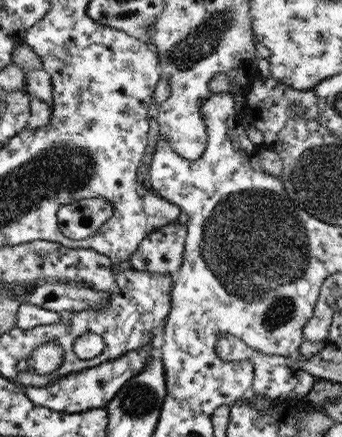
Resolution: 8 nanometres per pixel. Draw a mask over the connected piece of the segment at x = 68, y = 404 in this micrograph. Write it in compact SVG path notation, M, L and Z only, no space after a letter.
M150 340L136 351L125 353L119 358L98 364L98 366L62 376L48 386L24 386L24 393L30 401L36 403L36 406L43 406L54 412L65 414L77 414L105 407L118 394L118 390L124 386L124 383L134 378L136 374L140 374L144 366L151 362L152 349L153 342Z

